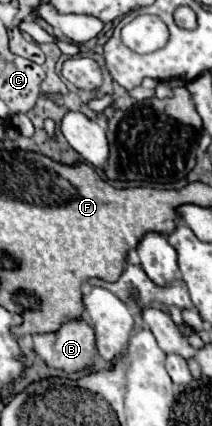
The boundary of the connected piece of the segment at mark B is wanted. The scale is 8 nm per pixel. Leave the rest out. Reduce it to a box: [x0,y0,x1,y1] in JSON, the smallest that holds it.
[34,320,96,374]

